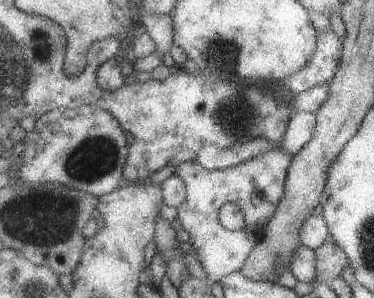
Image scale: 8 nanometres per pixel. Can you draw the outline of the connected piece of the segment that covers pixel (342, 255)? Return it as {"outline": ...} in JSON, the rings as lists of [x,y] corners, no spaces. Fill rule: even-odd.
{"outline":[[[332,237],[317,250],[317,257],[317,279],[322,282],[340,278],[342,272],[350,266],[346,250]]]}

